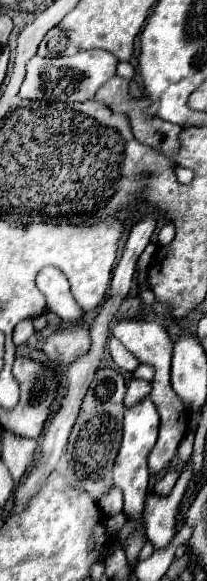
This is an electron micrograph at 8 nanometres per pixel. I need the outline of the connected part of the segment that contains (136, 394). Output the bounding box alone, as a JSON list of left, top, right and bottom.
[125,380,151,406]

